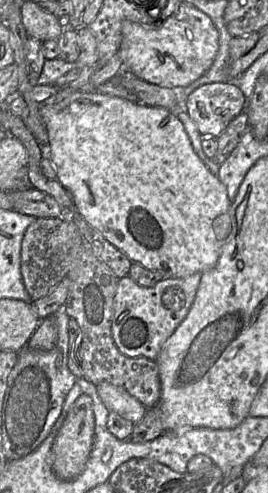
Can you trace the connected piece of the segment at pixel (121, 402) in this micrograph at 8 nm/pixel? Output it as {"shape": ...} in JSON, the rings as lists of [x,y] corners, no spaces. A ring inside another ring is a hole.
{"shape":[[[102,382],[96,389],[109,411],[117,412],[134,424],[141,422],[147,413],[148,408],[121,387]]]}

